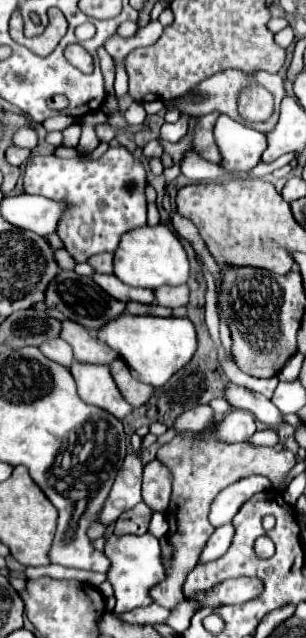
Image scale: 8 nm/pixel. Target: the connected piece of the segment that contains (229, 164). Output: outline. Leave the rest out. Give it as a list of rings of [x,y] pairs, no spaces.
[[[228,115],[218,117],[214,137],[222,153],[222,167],[228,171],[252,169],[266,149],[264,133],[238,123]]]

